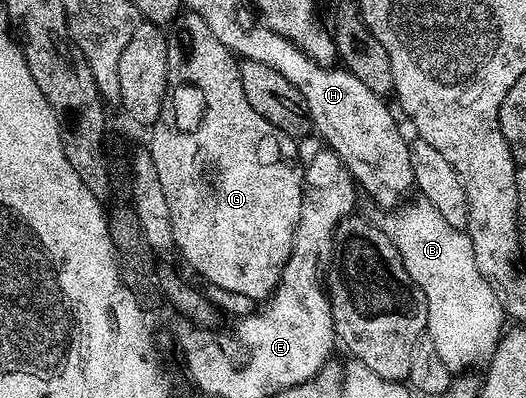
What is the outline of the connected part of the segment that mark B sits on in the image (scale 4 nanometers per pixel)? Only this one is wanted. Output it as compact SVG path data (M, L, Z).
M414 198L414 202L406 201L386 213L389 215L383 221L385 235L395 244L417 287L425 293L427 336L435 344L435 352L439 352L443 364L447 364L450 372L469 372L473 370L472 366L484 367L493 355L493 349L501 343L501 335L507 326L505 309L499 304L499 296L491 292L491 284L483 280L479 264L475 264L475 252L471 248L468 233L459 228L451 228L451 224L447 224L447 220L443 220L443 216L431 208L426 198Z

